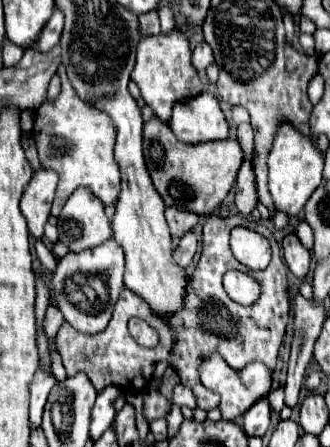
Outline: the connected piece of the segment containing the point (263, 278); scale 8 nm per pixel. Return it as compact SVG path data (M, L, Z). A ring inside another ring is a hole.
M218 214L208 216L208 220L204 224L202 256L200 256L196 270L188 278L182 308L176 314L168 316L168 326L176 334L176 342L170 352L170 362L176 370L176 374L180 376L180 382L194 392L196 404L202 410L212 410L218 406L218 394L210 392L200 382L198 370L202 366L202 360L216 352L230 366L242 368L244 364L258 360L258 362L264 362L270 372L274 372L276 360L278 360L278 350L280 350L280 344L282 344L282 338L286 332L286 324L290 318L288 314L290 314L290 300L288 300L286 266L280 258L280 246L276 242L274 234L262 226L258 228L256 222L248 222L242 216L230 216L230 218L220 218ZM236 226L248 226L248 228L256 228L256 230L262 230L264 234L268 234L266 238L272 244L272 262L266 270L250 270L248 266L242 266L232 256L228 240L230 240L230 230ZM228 270L240 270L240 272L246 272L252 278L256 278L262 284L262 296L260 296L262 304L240 306L234 300L230 300L226 290L222 288L222 276ZM266 304L270 304L270 306L266 306Z

